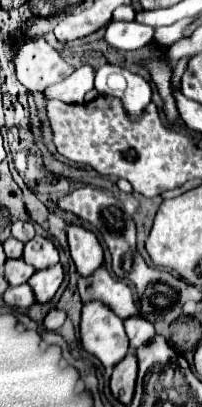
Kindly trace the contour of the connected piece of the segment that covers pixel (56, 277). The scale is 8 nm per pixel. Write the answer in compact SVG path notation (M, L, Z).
M59 263L49 269L35 271L29 279L29 285L35 293L37 303L47 303L57 293L61 283L63 283L63 267Z

